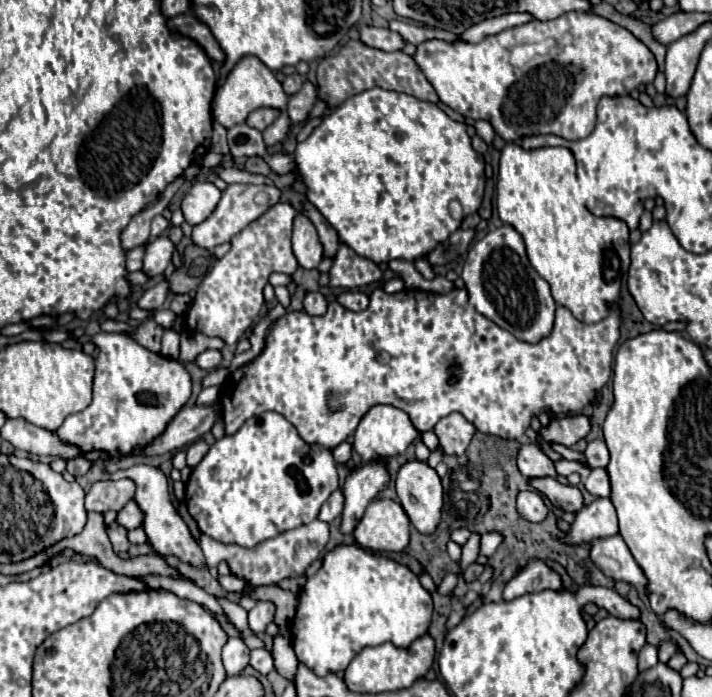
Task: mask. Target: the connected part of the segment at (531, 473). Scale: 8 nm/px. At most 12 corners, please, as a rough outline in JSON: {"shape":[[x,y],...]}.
{"shape":[[525,442],[517,466],[525,478],[557,476],[553,462]]}

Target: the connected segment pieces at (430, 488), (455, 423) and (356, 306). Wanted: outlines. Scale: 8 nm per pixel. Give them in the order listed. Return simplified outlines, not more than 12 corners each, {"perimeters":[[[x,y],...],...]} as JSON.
{"perimeters":[[[421,460],[399,468],[395,488],[411,524],[435,532],[441,478]],[[461,414],[435,424],[445,454],[463,454],[475,426]],[[343,292],[337,302],[361,312],[369,306],[363,292]]]}

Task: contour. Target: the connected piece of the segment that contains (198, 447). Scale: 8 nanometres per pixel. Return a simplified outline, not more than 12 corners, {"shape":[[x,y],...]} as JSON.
{"shape":[[205,440],[187,448],[187,466],[195,468],[207,454],[209,446]]}

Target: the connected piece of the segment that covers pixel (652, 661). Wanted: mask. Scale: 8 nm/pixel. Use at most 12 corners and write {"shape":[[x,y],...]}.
{"shape":[[645,644],[639,652],[639,670],[655,666],[657,648]]}

